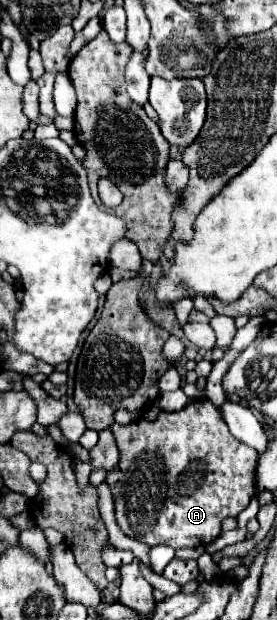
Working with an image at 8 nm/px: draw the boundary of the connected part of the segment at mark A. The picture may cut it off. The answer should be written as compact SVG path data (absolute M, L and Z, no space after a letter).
M194 400L190 402L186 408L178 410L178 412L160 412L158 418L154 422L146 422L146 420L136 420L136 422L130 422L126 426L120 426L120 424L114 424L112 426L112 432L114 432L114 438L116 438L116 444L120 448L120 464L108 472L106 476L106 482L112 490L112 496L114 496L114 504L116 504L116 522L120 526L120 530L130 536L130 538L136 538L138 542L144 542L148 546L156 546L156 544L166 544L166 546L172 546L172 548L196 548L196 546L208 546L210 542L214 542L218 536L220 536L220 526L222 526L222 520L228 518L228 516L238 516L254 498L254 468L256 468L256 458L258 458L258 452L246 444L242 444L240 440L236 440L226 422L222 420L220 416L220 410L208 400Z

